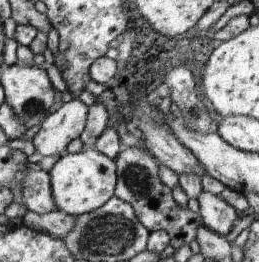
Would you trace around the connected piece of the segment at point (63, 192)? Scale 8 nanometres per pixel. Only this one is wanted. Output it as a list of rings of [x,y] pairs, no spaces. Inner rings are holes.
[[[84,148],[79,153],[60,157],[48,173],[55,206],[75,217],[101,208],[114,195],[117,178],[115,161],[97,149]]]

